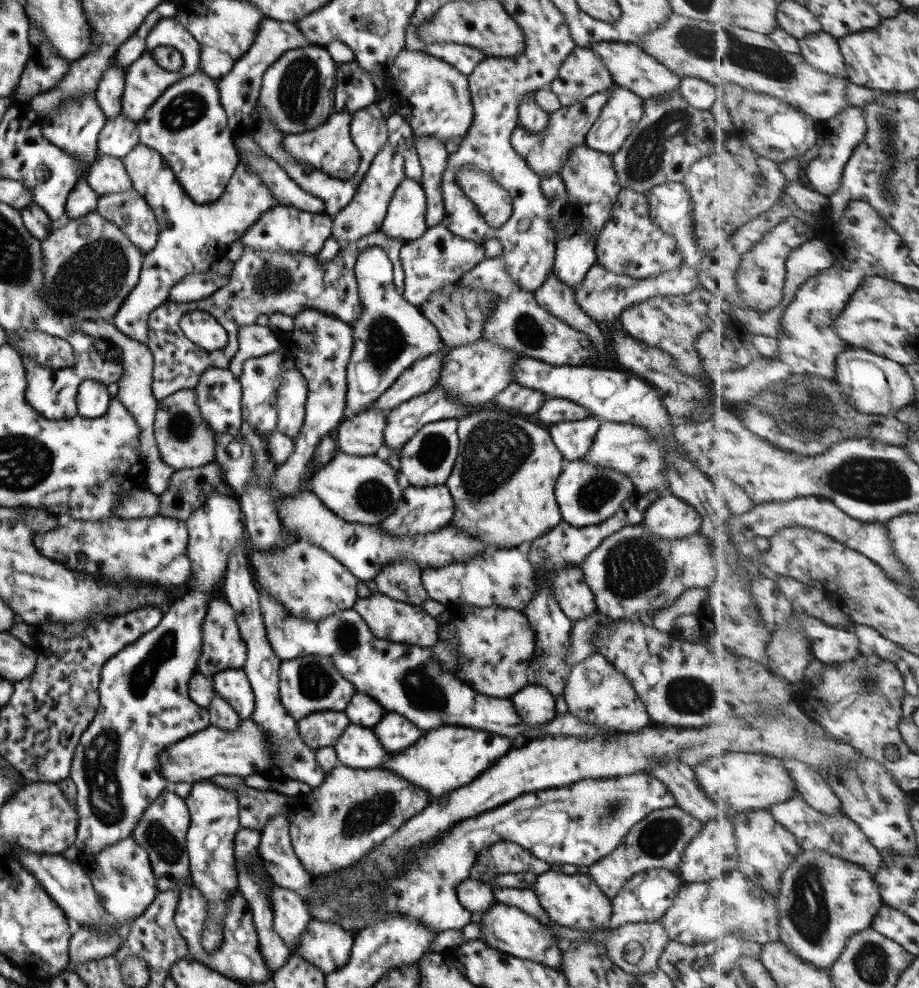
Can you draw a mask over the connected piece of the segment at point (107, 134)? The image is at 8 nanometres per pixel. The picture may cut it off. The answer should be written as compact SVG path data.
M121 112L108 119L98 137L100 155L123 159L139 143L138 121L133 121Z

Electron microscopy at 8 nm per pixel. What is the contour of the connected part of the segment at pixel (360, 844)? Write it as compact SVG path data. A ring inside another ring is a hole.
M338 764L326 773L320 787L313 787L307 794L305 807L292 819L289 835L294 854L314 877L352 867L372 847L417 816L430 801L428 791L388 769L348 768Z

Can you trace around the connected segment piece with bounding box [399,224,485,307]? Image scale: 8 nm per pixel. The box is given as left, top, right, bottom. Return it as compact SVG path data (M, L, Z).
M440 224L428 227L420 238L404 242L399 257L405 274L402 295L410 304L418 307L432 292L456 283L465 272L482 262L485 259L485 248L476 241L453 234L446 226Z

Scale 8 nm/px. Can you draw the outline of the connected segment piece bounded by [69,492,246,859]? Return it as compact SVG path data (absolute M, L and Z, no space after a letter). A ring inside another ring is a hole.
M220 492L210 497L185 520L189 532L188 557L192 562L191 576L186 592L163 613L162 620L150 632L136 642L118 651L101 670L99 684L99 708L88 728L76 745L69 777L77 786L76 805L78 828L75 845L81 857L88 859L106 846L132 837L144 810L152 804L164 789L171 787L160 771L159 757L170 744L184 740L211 725L209 710L198 707L189 696L188 687L192 675L197 672L198 658L202 654L202 624L211 600L214 586L225 576L230 551L238 547L245 532L245 521L238 499Z

